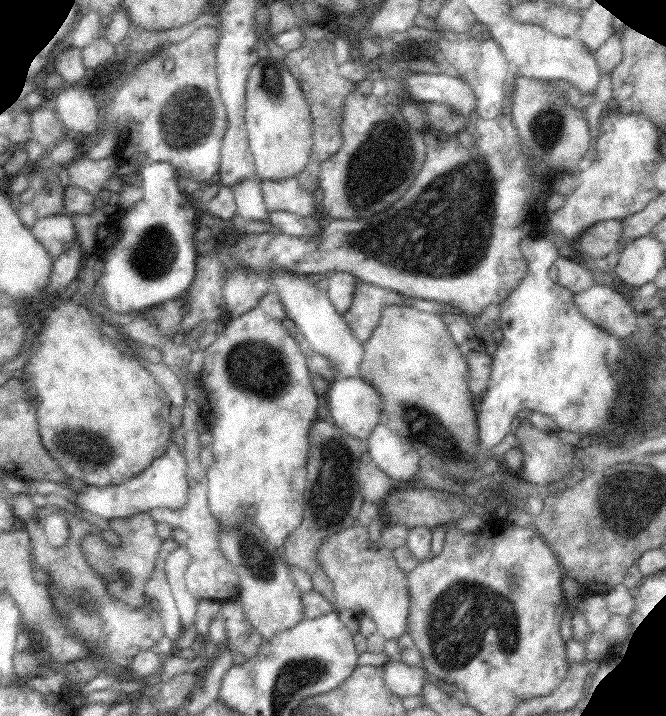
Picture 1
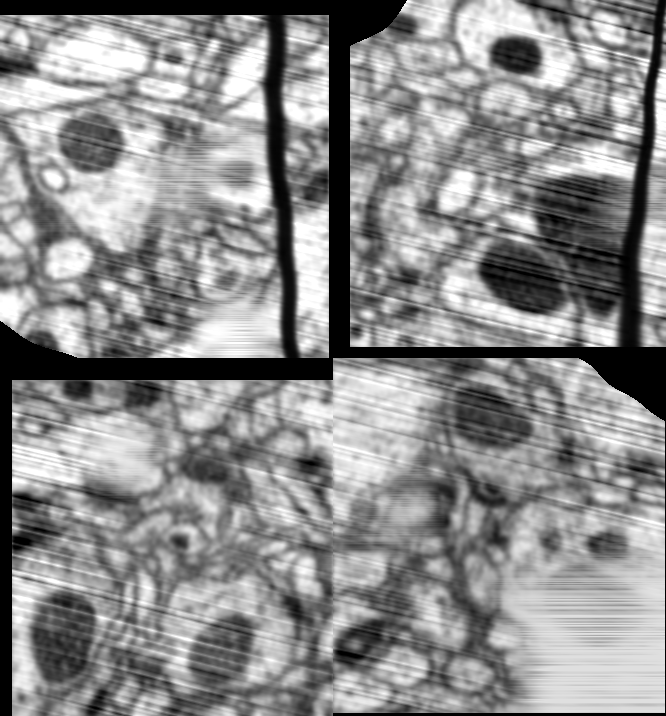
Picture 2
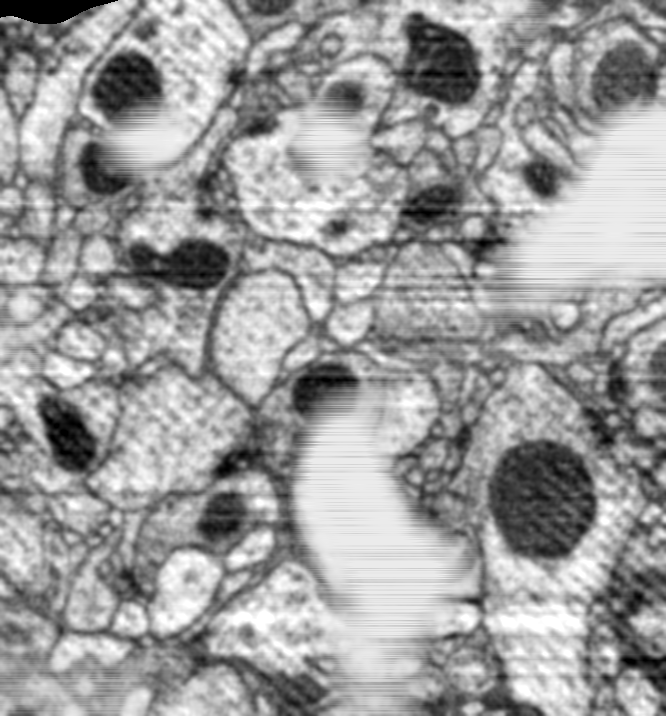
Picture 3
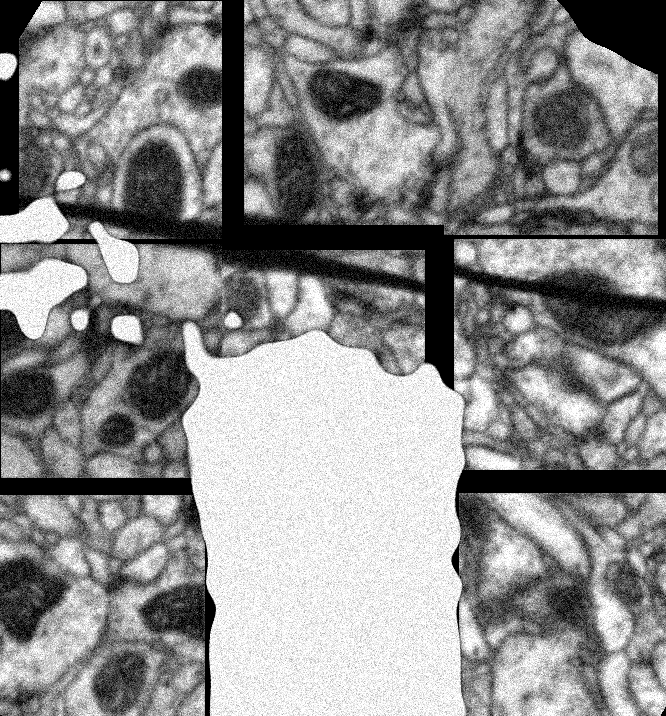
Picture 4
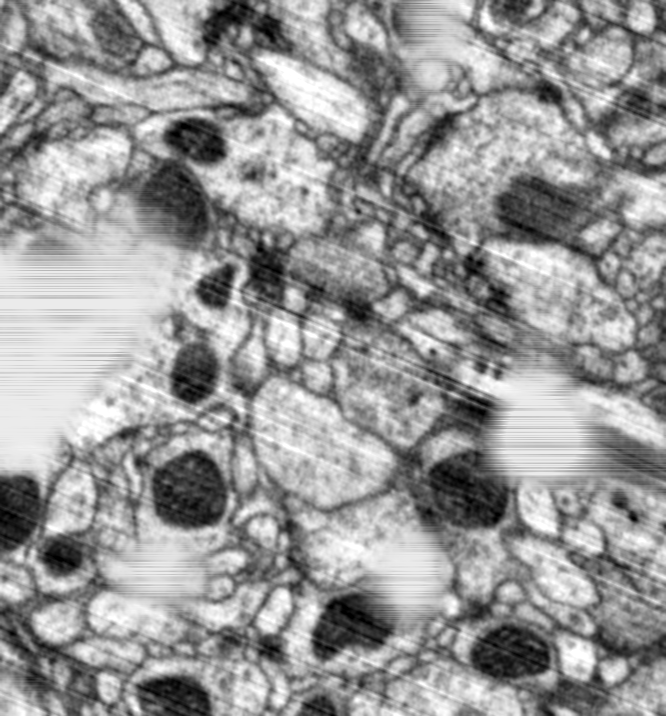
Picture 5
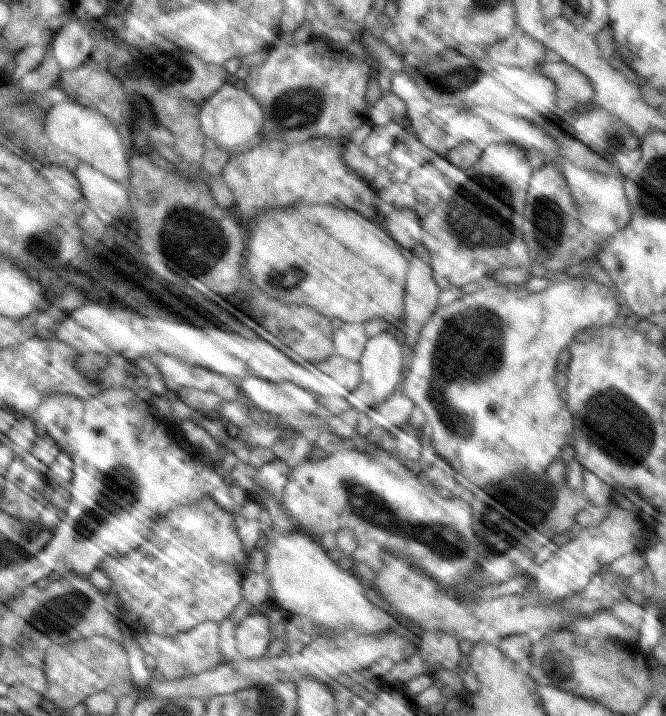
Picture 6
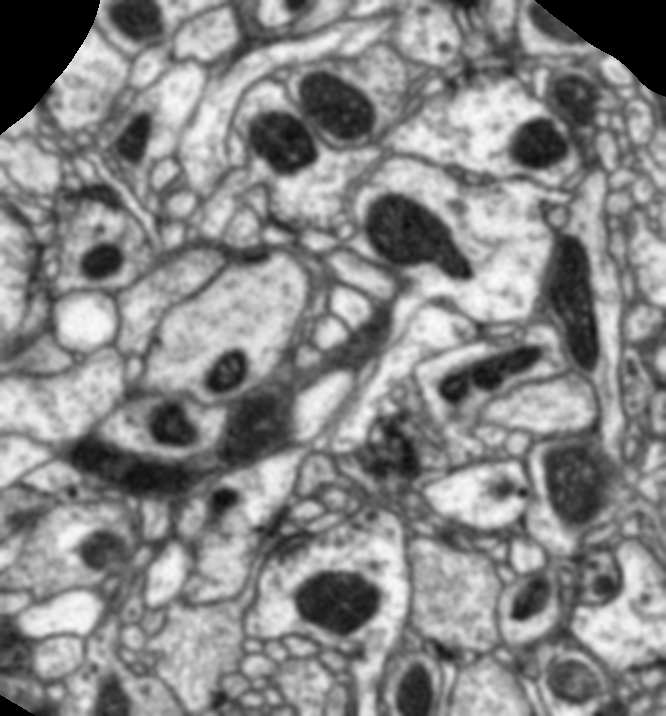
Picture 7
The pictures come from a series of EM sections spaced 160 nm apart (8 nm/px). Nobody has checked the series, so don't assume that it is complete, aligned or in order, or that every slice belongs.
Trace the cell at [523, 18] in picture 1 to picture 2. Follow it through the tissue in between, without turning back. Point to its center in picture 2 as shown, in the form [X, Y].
[383, 60]

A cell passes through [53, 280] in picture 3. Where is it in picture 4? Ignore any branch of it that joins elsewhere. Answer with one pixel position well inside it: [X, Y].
[60, 458]

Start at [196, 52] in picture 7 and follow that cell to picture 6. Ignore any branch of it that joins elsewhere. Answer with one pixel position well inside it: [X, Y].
[574, 89]

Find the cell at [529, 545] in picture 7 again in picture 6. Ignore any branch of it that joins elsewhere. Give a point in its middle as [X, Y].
[254, 634]

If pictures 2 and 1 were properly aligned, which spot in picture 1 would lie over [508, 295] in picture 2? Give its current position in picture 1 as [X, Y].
[372, 164]

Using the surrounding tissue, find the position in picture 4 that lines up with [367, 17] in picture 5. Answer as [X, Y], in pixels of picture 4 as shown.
[523, 94]

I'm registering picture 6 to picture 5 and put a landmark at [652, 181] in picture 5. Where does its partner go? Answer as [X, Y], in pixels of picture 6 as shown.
[22, 548]

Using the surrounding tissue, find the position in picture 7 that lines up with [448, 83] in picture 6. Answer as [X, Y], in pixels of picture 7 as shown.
[154, 119]

